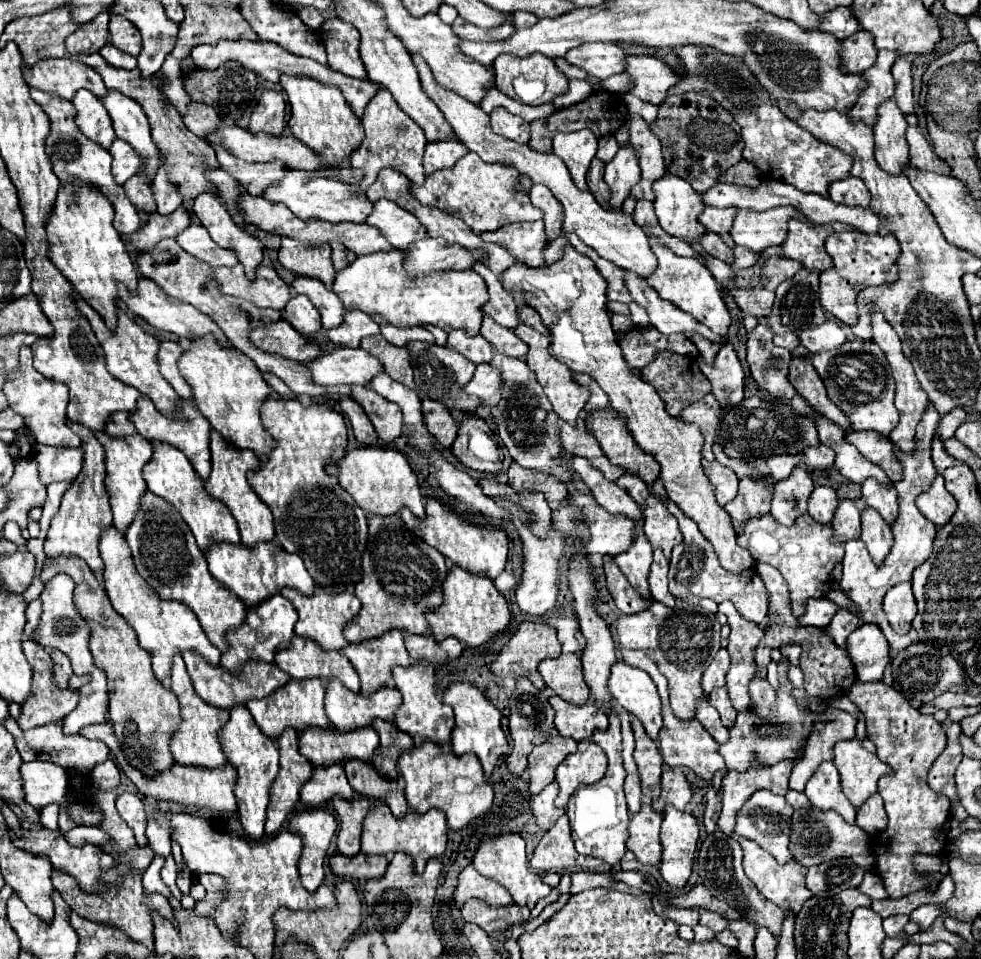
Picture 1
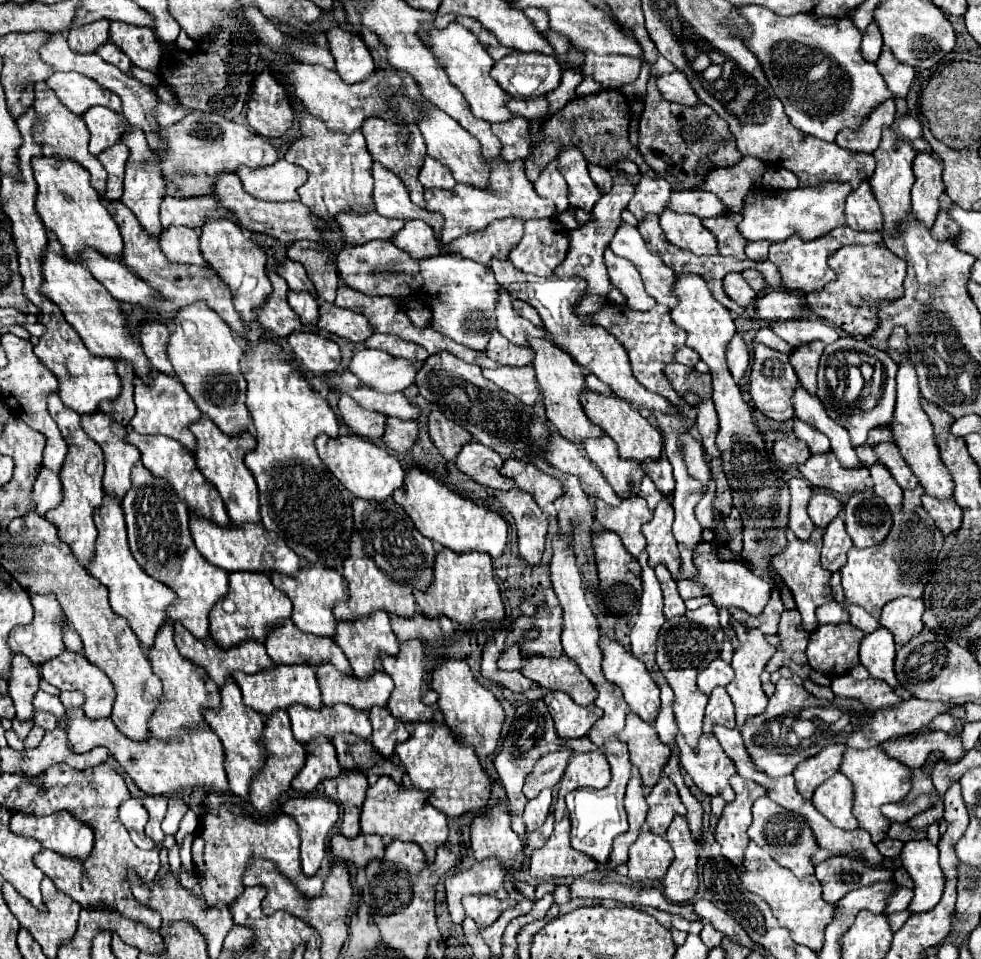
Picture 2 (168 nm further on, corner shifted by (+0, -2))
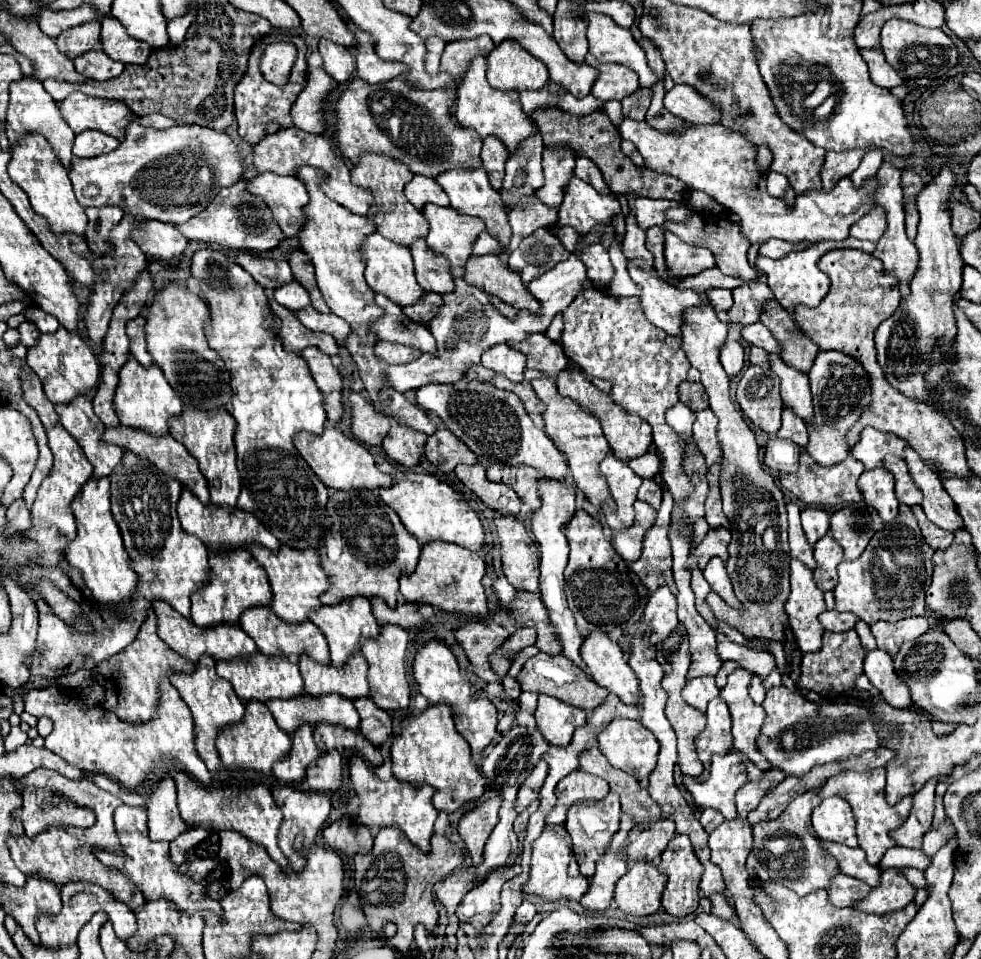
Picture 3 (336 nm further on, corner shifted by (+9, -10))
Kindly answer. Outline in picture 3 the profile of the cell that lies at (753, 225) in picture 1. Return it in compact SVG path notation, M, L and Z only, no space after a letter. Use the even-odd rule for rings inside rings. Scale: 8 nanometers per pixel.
M625 120L619 126L621 138L631 140L645 160L645 168L665 172L687 184L689 190L703 190L713 196L721 206L741 218L741 232L751 244L779 238L787 242L821 242L821 240L845 240L849 228L867 214L875 202L875 176L863 186L855 186L851 176L837 182L831 192L813 190L797 196L795 206L789 208L783 200L773 198L767 192L767 172L757 168L757 146L743 134L731 132L725 126L685 126L683 132L661 132L647 122Z

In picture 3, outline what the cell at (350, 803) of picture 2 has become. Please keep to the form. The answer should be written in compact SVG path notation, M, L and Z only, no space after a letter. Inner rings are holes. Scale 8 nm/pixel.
M323 752L317 764L307 768L307 784L311 790L339 790L341 788L341 756L339 752Z

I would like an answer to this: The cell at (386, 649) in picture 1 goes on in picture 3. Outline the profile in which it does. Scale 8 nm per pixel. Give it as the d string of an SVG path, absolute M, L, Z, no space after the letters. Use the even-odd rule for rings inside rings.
M355 596L351 600L343 600L339 604L333 606L321 606L319 610L309 612L307 616L313 624L317 624L323 632L323 636L329 642L329 650L331 650L331 664L335 666L343 666L343 662L347 662L347 658L351 654L355 654L355 650L359 650L359 638L377 638L379 636L379 624L371 612L371 604L367 598L363 596Z

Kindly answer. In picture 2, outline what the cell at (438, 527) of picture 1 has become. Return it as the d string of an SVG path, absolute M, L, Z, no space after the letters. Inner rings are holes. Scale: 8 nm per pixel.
M416 468L408 470L404 488L396 490L392 498L406 510L406 514L412 518L418 532L422 532L432 542L436 542L444 548L450 548L452 552L478 550L478 552L490 554L492 560L496 560L502 556L502 552L506 548L508 524L498 514L494 514L466 498L460 498L458 494L454 494L452 490L442 486L438 480L434 480L432 476L416 470Z

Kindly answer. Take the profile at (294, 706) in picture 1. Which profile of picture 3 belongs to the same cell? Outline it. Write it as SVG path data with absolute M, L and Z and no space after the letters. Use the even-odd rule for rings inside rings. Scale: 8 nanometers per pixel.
M255 652L239 660L217 660L217 674L233 684L237 696L243 702L249 702L249 700L267 702L271 698L289 700L303 694L303 678L301 678L299 666L295 660L287 656L263 656L261 652Z

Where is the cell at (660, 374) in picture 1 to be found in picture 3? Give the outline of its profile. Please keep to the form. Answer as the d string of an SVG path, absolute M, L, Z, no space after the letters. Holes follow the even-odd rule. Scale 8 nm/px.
M683 382L679 386L679 398L683 404L687 404L693 412L705 410L709 408L709 400L707 400L707 392L703 388L703 384L695 384L695 382Z

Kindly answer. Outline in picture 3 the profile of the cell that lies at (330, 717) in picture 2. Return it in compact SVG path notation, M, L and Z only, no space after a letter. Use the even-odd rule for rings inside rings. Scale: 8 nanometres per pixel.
M301 694L291 700L267 700L267 708L271 710L273 718L277 720L279 728L287 730L289 734L295 732L303 722L317 724L317 722L331 722L343 724L351 730L359 726L359 714L351 700L339 694L325 694L325 696L309 696Z

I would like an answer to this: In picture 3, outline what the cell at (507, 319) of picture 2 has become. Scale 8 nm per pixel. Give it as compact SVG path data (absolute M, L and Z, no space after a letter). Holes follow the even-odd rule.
M531 334L527 340L519 344L511 344L515 350L527 356L527 368L535 368L545 372L549 378L557 378L561 370L567 368L567 356L561 344L547 340L545 334Z

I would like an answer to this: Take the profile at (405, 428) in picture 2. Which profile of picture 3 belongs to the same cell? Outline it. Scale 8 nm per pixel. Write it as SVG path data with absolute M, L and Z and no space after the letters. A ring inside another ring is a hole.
M393 424L389 434L383 440L383 450L393 462L397 462L405 468L413 468L421 460L425 440L427 440L425 434L421 434L413 428Z

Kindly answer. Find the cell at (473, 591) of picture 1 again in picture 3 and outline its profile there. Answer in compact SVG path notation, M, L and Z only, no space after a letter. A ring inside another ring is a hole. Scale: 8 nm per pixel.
M425 542L413 574L403 574L401 594L407 602L431 604L447 612L461 612L469 616L487 616L487 600L481 578L485 576L485 562L477 552L471 552L457 544L447 542Z

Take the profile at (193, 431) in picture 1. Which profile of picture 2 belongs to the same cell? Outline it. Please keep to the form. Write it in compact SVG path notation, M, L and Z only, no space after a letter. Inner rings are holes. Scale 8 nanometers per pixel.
M152 370L152 384L140 384L140 380L134 380L134 402L136 402L136 416L132 418L130 424L138 434L162 434L174 438L188 452L194 454L196 438L188 426L198 422L202 414L178 380Z

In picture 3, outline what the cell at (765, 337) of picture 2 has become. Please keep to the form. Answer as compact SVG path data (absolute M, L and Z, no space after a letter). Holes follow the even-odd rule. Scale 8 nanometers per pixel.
M751 346L751 354L749 354L751 364L757 364L761 368L769 368L769 352L763 352L763 348Z

